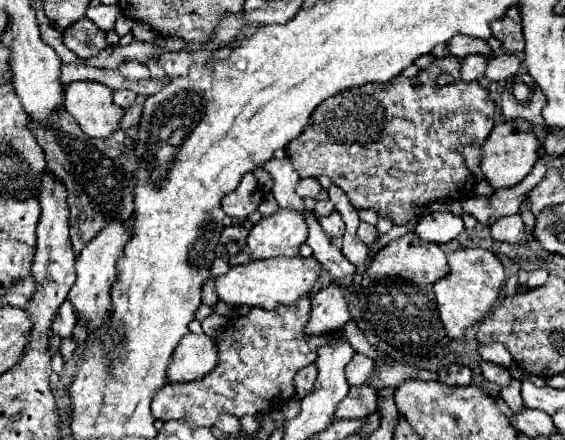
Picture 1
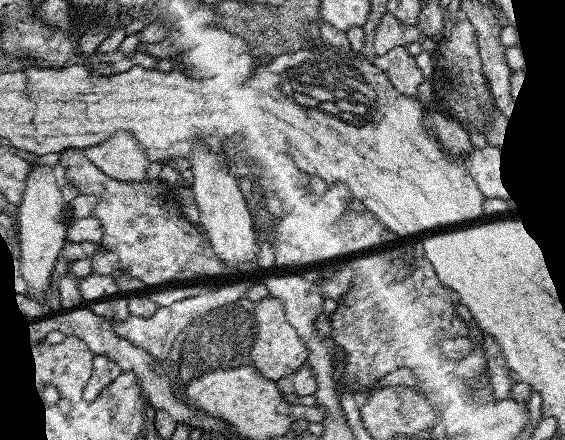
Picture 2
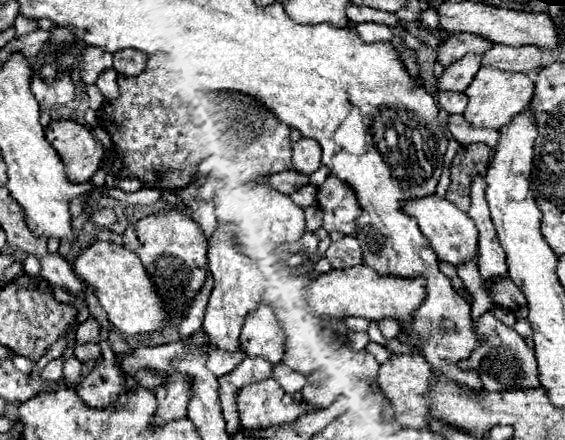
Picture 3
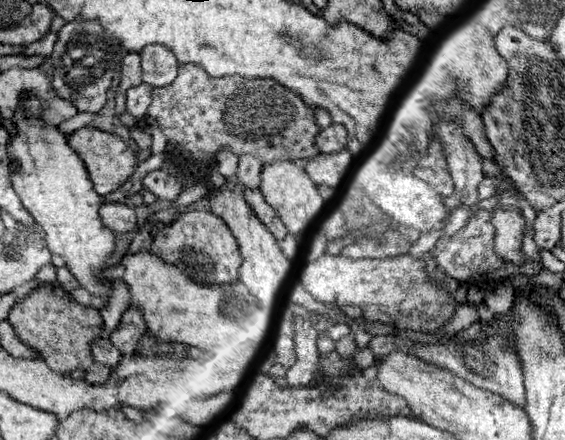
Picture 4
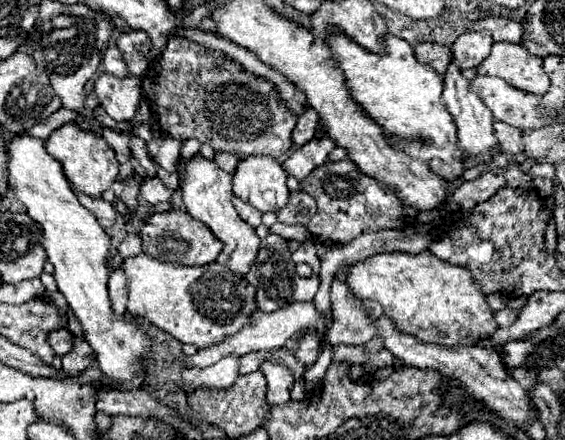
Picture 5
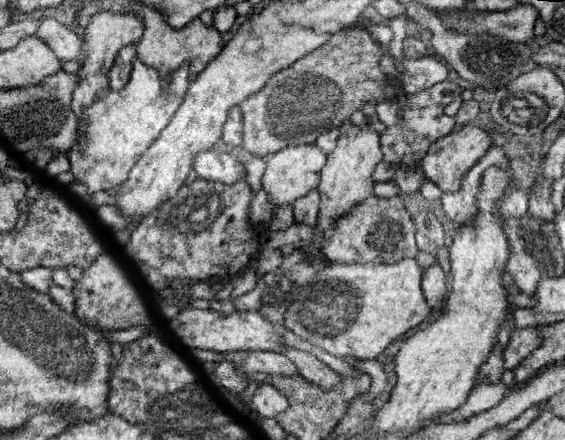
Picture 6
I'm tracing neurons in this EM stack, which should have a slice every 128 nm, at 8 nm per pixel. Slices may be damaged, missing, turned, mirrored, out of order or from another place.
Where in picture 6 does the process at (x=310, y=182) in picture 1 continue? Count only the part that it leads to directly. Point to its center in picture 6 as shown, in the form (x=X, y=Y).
(x=217, y=165)

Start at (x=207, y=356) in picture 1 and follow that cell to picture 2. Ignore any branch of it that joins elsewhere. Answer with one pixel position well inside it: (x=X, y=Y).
(x=120, y=157)

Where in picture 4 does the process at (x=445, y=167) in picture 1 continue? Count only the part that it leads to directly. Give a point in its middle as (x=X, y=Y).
(x=200, y=112)

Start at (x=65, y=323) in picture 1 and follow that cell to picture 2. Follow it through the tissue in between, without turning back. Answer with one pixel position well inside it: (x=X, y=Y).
(x=156, y=31)

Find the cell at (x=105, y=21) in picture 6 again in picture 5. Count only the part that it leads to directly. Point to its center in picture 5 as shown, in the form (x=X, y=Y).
(x=472, y=117)

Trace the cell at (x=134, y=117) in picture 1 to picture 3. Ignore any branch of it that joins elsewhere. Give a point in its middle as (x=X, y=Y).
(x=460, y=129)

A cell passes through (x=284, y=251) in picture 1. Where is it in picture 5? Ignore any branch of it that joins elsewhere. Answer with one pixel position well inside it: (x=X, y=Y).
(x=261, y=180)

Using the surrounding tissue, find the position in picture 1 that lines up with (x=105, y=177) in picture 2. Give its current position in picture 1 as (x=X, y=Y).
(x=192, y=382)

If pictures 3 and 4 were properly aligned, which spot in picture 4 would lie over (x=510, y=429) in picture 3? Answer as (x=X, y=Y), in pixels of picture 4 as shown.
(x=485, y=425)

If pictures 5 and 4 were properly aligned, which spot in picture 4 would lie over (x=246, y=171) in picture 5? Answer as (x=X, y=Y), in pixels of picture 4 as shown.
(x=270, y=164)

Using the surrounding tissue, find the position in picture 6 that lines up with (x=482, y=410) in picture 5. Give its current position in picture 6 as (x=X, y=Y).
(x=103, y=400)

